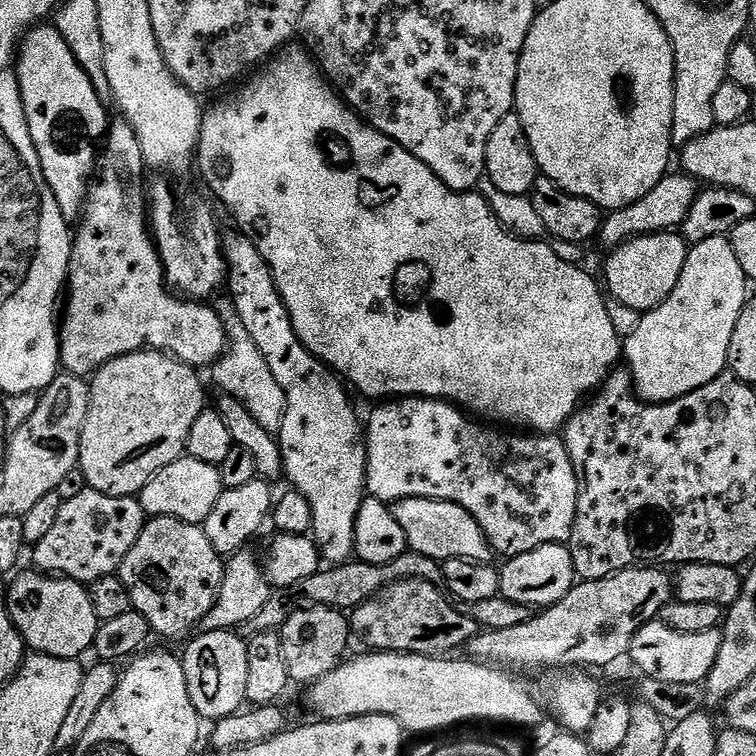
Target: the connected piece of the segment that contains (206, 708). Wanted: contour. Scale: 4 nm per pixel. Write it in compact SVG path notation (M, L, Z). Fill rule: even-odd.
M235 631L204 632L182 652L186 686L190 690L190 702L194 702L196 713L205 721L215 722L241 711L246 704L246 666L248 665L248 646L243 635Z

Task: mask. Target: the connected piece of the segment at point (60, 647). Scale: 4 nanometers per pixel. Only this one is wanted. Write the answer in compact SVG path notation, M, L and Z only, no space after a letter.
M31 570L25 576L20 576L13 582L12 588L7 589L8 613L14 626L20 632L25 645L33 653L41 656L53 656L63 660L75 660L83 657L83 652L93 647L96 643L96 631L100 629L102 621L94 614L94 602L91 591L79 580L57 578L39 571Z

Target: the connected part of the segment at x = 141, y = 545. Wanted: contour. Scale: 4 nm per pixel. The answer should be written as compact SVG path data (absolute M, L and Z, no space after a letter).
M153 516L145 523L130 554L126 554L118 575L130 594L133 609L146 618L149 629L172 640L203 625L220 597L224 566L225 561L210 546L201 525Z

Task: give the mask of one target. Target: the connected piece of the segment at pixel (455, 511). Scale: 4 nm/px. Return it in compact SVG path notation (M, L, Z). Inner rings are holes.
M406 498L391 505L398 526L406 530L409 549L426 558L443 562L445 560L473 560L483 564L492 564L494 553L488 543L482 526L462 506L445 500L430 498Z

